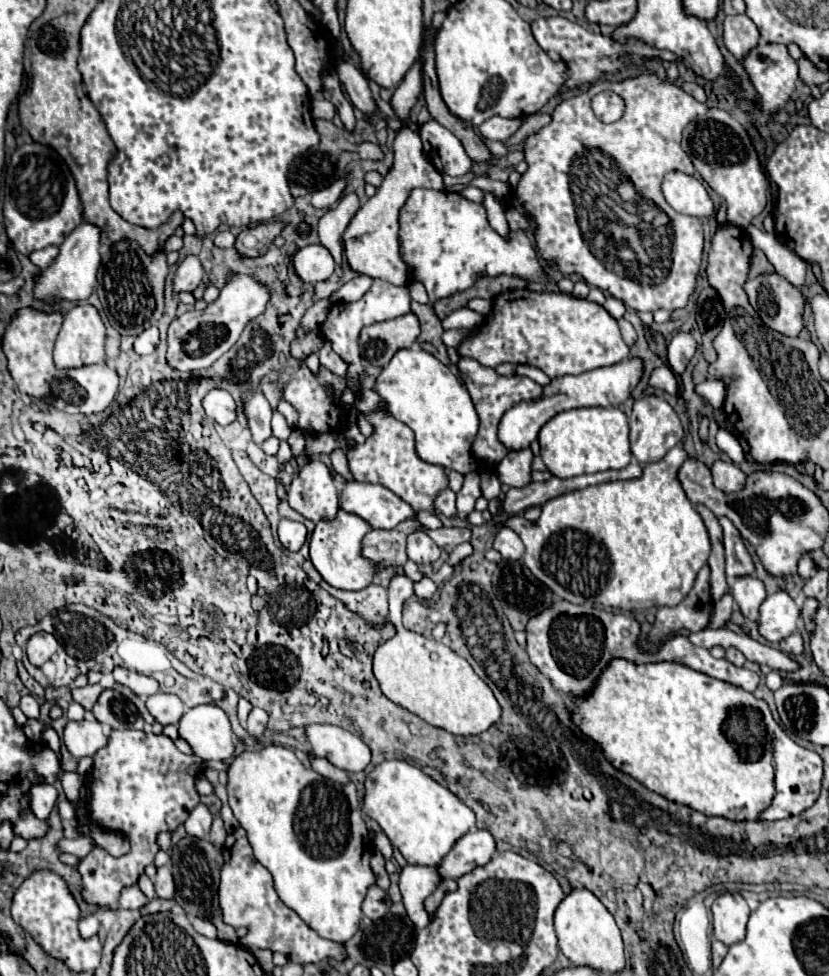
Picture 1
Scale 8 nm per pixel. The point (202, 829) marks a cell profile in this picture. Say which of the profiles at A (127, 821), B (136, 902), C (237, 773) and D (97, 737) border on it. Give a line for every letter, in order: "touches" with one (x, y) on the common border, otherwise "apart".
A: touches (189, 813)
B: apart
C: apart
D: apart

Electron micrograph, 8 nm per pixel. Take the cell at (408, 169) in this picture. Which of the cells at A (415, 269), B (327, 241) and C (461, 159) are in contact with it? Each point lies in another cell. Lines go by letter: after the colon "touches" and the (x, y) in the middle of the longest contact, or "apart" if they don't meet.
A: touches (398, 225)
B: touches (345, 230)
C: touches (426, 157)

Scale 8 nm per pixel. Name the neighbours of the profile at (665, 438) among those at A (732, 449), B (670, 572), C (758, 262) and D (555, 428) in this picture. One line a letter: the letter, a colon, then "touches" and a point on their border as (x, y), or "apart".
A: apart
B: touches (663, 456)
C: apart
D: touches (628, 439)

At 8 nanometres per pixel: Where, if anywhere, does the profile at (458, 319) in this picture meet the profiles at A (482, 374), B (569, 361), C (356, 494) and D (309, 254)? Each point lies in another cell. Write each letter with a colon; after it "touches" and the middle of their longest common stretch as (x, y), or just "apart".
A: apart
B: touches (479, 326)
C: apart
D: apart

